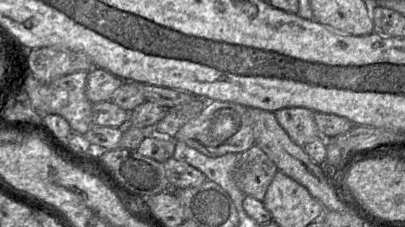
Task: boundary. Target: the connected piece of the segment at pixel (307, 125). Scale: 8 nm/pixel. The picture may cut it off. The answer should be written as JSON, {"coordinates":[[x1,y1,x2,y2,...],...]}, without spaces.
{"coordinates":[[287,107,274,112,281,127,299,146,322,137,315,122,314,112,303,107]]}

